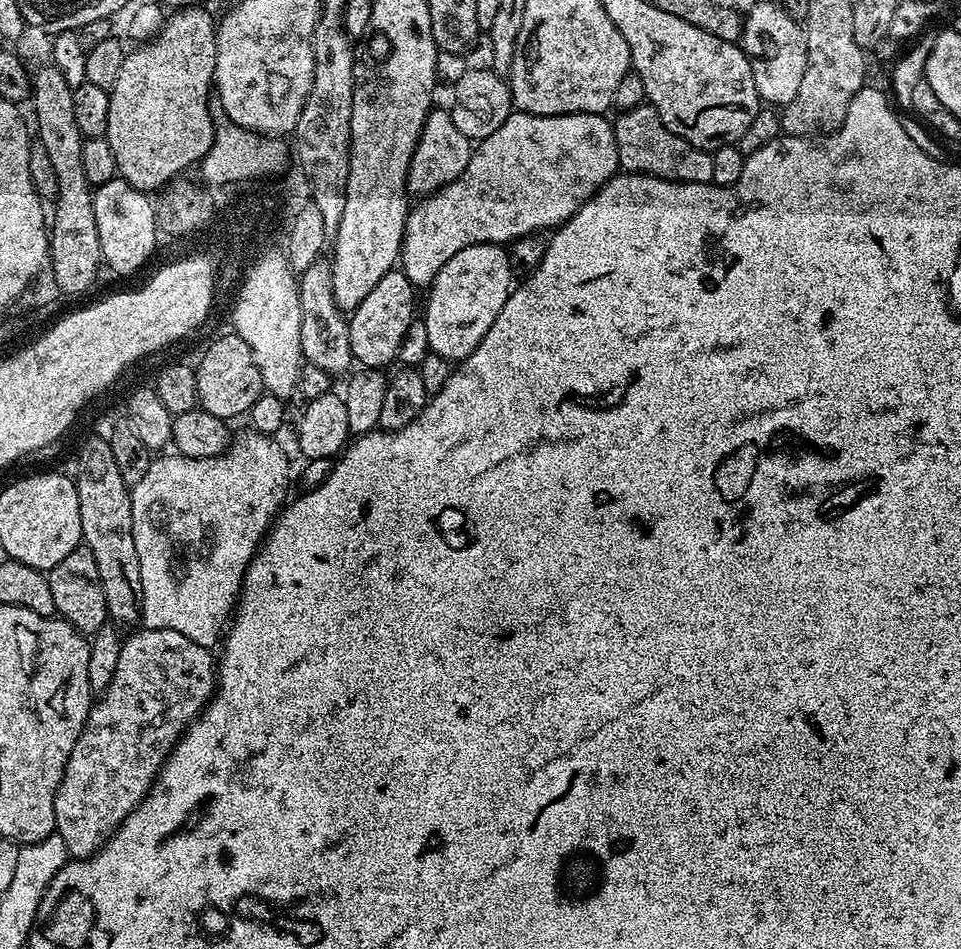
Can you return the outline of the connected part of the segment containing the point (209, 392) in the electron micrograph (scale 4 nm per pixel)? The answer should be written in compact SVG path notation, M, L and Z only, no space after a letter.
M235 334L220 336L200 356L200 364L195 365L198 378L198 404L214 414L219 420L232 422L235 416L243 417L262 395L260 370L255 364L250 348Z

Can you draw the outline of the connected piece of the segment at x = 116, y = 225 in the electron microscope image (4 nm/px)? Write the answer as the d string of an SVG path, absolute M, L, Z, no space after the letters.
M114 179L99 185L92 193L94 206L94 222L98 222L98 242L100 254L105 265L108 264L120 276L128 276L136 272L152 256L156 248L156 208L152 205L153 197L146 192L140 192L130 182Z

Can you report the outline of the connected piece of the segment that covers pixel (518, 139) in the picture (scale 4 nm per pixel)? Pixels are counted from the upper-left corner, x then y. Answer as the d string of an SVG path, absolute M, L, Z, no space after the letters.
M513 111L511 116L506 118L502 126L498 127L498 130L494 130L494 134L490 134L489 137L486 137L475 145L466 170L462 170L462 174L458 178L454 178L454 182L442 186L430 196L417 199L415 203L409 207L408 217L404 222L404 240L400 244L399 271L403 272L404 277L408 279L413 286L420 286L420 284L428 286L431 285L432 279L436 277L437 270L450 258L454 258L454 254L458 254L458 250L462 250L465 246L474 246L475 244L498 244L504 246L515 240L517 236L530 236L543 233L545 230L555 230L559 228L560 225L563 224L565 220L570 219L610 177L617 175L618 154L616 153L616 134L613 125L609 123L609 121L607 124L604 119L605 117L603 115L594 112L569 112L562 116L535 116L529 112Z

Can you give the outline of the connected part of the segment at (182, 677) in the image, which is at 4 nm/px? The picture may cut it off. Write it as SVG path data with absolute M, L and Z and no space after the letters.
M141 627L129 636L132 637L125 639L121 646L118 666L110 684L88 709L82 734L78 734L74 750L70 750L64 777L54 798L55 835L62 838L69 857L77 860L87 860L94 855L116 827L148 797L172 747L183 736L185 728L199 716L201 708L212 699L218 683L213 653L198 646L198 642L190 642L186 634L178 634L178 630Z

